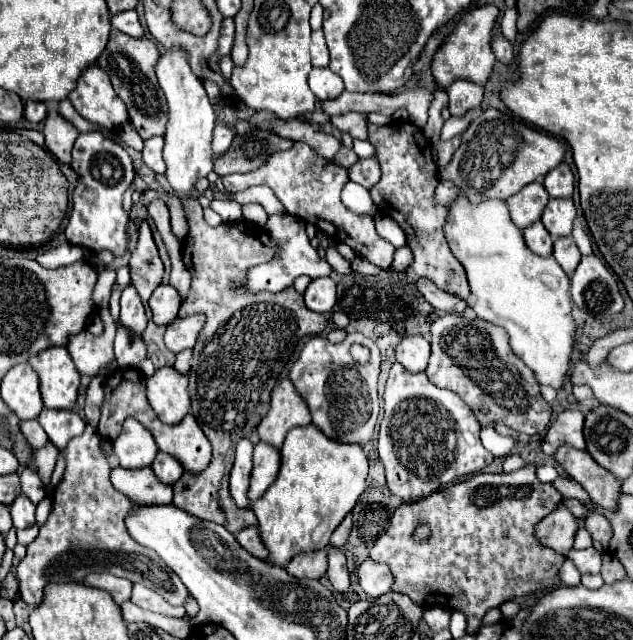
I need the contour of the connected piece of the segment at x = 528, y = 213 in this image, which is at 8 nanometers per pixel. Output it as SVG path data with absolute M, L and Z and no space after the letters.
M531 182L523 186L517 194L507 198L507 208L515 226L523 230L533 222L541 220L541 214L547 202L549 202L549 194L545 186L541 182Z

